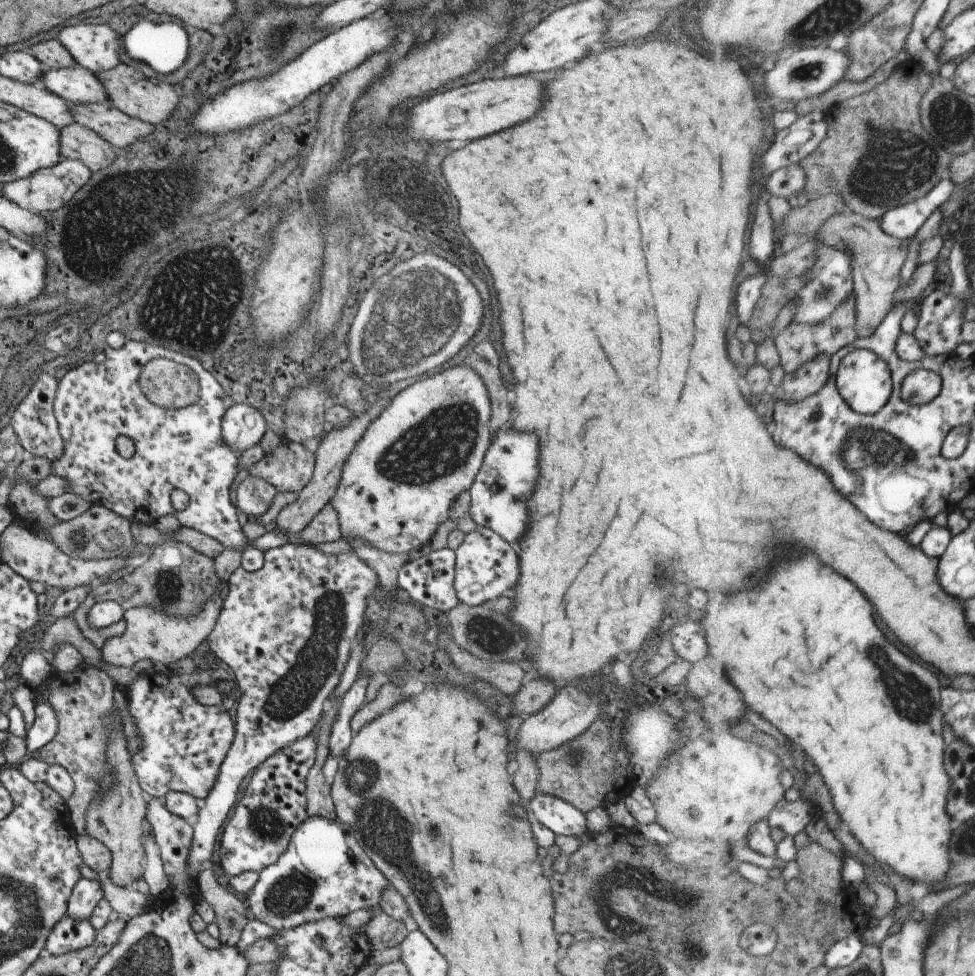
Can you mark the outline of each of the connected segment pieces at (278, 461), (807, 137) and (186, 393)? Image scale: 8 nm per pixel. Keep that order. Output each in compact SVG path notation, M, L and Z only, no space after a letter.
M289 438L249 467L249 476L269 482L277 492L300 492L313 475L315 453Z
M814 110L801 116L795 125L779 131L763 160L763 174L774 174L784 167L799 165L814 154L828 136L828 120L824 112Z
M168 358L147 362L139 376L139 386L146 398L167 409L183 409L199 399L198 376L184 364Z

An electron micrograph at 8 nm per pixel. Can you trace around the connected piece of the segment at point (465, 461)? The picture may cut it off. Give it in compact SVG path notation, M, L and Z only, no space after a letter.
M464 364L448 368L439 374L408 386L407 389L397 394L389 406L377 412L364 434L354 445L352 452L345 458L345 465L342 469L337 491L329 502L337 512L341 538L346 541L349 539L355 541L356 538L358 540L366 540L374 548L391 555L408 555L410 550L430 545L432 536L436 534L438 526L449 519L450 510L456 497L464 490L469 490L482 466L488 443L492 440L490 426L488 426L490 419L491 400L484 379L470 365Z

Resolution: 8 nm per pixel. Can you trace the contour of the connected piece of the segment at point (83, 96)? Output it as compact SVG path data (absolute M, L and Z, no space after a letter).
M74 67L46 69L39 79L49 91L73 105L102 104L109 94L102 81L87 68Z

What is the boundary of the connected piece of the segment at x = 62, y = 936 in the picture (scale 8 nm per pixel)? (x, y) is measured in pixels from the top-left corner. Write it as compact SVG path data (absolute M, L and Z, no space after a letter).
M64 915L52 927L45 942L44 953L63 955L80 950L94 942L96 933L97 931L89 919L74 920L71 919L71 916Z

